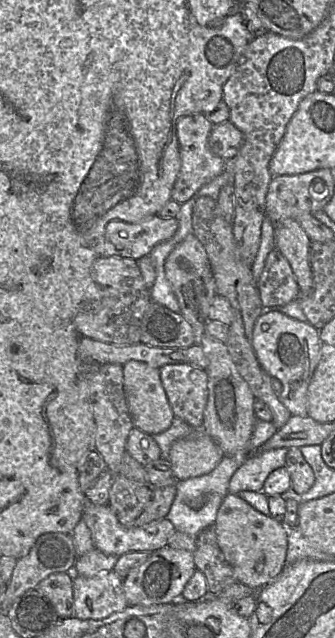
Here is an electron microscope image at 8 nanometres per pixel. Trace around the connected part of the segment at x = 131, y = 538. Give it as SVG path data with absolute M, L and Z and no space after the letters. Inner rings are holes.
M88 501L85 505L83 520L91 531L95 548L101 552L121 556L128 552L153 552L169 543L170 537L176 532L174 524L167 518L153 521L139 527L123 526L109 505L97 505Z

